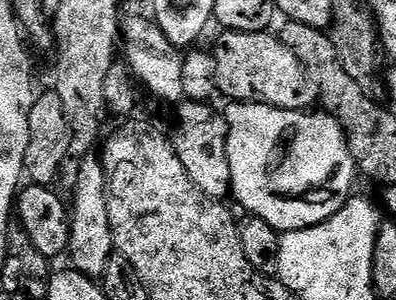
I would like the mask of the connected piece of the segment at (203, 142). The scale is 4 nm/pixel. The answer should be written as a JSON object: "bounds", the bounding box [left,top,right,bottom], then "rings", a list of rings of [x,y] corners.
{"bounds":[172,99,231,199],"rings":[[[185,99],[180,102],[177,117],[181,122],[177,125],[177,134],[172,134],[173,148],[176,149],[183,167],[187,167],[187,175],[204,191],[206,197],[225,199],[230,196],[231,163],[227,155],[227,135],[229,128],[224,116],[212,109],[212,104],[205,101]]]}

